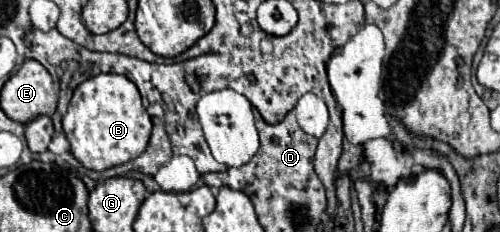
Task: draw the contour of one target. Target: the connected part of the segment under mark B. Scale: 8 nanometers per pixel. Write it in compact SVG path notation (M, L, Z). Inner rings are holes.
M98 74L74 90L62 126L70 142L70 152L82 166L90 170L108 170L138 158L146 150L152 118L142 106L138 88L126 76Z

